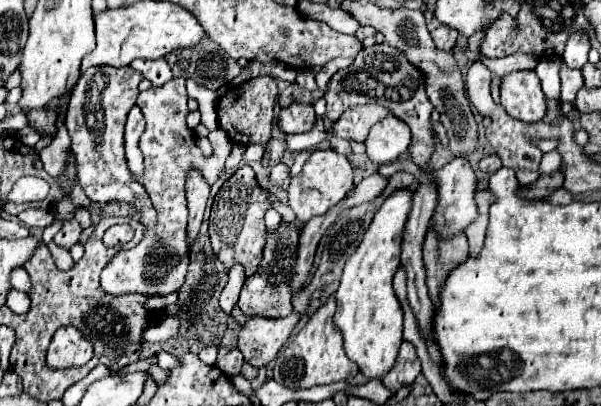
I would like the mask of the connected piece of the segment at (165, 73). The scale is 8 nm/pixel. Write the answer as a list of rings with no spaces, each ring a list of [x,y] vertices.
[[[137,59],[137,61],[131,63],[131,67],[135,71],[141,71],[141,75],[145,79],[149,79],[153,83],[153,87],[161,87],[167,81],[173,79],[171,67],[167,65],[165,59],[153,59],[153,61],[149,61],[149,59]]]

